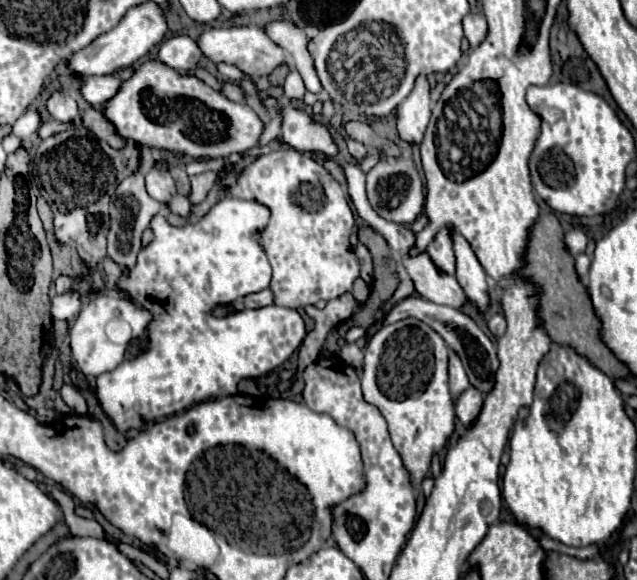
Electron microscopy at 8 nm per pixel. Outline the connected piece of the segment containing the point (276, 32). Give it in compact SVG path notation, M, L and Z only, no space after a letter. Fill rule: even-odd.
M270 21L270 23L266 23L264 31L274 43L282 43L284 49L290 53L290 57L296 63L296 69L300 71L300 75L306 83L306 89L312 93L318 93L322 89L322 85L318 81L318 75L314 73L314 65L312 65L310 53L306 49L306 43L308 43L306 31L292 21Z

